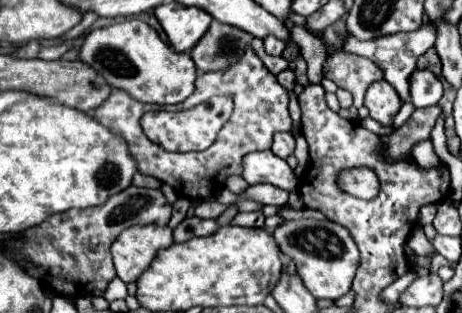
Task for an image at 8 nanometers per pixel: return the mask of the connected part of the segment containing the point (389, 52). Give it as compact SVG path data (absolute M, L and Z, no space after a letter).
M424 24L420 30L416 30L412 34L392 34L392 38L376 38L372 42L360 42L360 40L348 36L348 40L344 42L344 50L372 58L372 62L380 62L380 66L384 66L384 78L394 86L400 100L408 102L410 100L410 76L416 70L416 60L428 48L434 46L434 40L436 40L436 30L432 30L432 24L428 24L428 26Z

